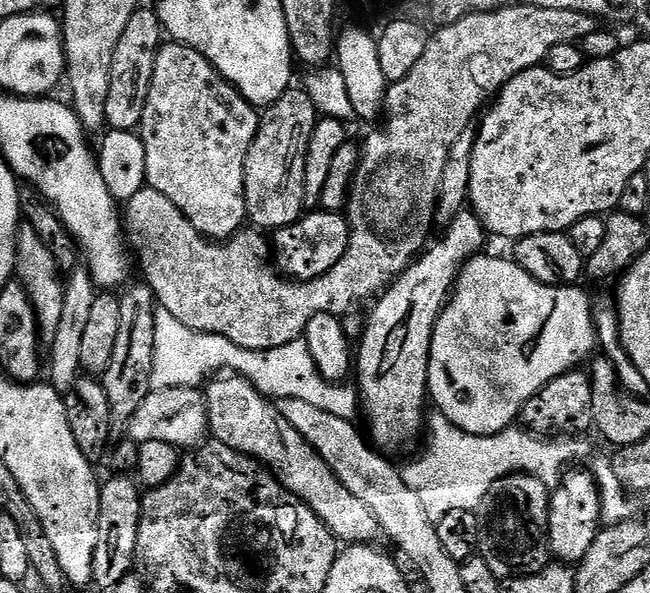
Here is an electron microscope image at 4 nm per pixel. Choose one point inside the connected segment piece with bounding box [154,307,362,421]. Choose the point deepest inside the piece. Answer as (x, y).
(184, 358)

